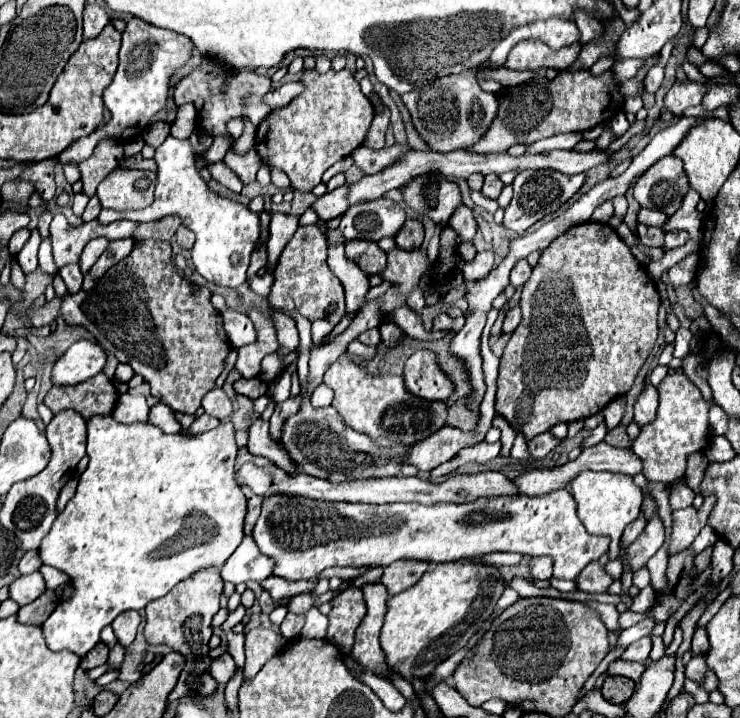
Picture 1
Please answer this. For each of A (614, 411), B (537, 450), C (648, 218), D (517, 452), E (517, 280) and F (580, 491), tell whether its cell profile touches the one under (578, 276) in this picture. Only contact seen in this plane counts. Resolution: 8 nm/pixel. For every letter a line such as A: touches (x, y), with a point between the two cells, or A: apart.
A: touches (612, 400)
B: touches (536, 436)
C: apart
D: touches (522, 433)
E: touches (528, 278)
F: apart

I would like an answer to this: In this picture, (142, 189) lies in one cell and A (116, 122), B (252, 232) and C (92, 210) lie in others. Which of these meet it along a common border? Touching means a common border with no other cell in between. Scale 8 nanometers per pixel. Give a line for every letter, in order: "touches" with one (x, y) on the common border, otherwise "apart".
A: apart
B: touches (137, 209)
C: touches (99, 200)

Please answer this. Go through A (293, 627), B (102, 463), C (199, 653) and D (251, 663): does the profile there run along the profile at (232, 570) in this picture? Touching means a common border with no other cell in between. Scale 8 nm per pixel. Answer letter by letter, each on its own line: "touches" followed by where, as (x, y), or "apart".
A: apart
B: touches (232, 552)
C: touches (221, 575)
D: apart

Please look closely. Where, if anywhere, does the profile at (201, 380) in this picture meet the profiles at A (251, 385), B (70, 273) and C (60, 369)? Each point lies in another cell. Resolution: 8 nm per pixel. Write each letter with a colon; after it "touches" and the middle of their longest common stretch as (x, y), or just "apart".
A: apart
B: touches (74, 293)
C: touches (102, 348)

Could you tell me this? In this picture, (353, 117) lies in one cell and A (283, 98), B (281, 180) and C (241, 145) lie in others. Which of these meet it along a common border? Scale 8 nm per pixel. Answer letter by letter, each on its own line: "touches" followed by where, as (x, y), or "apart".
A: touches (292, 98)
B: touches (284, 173)
C: touches (255, 137)

